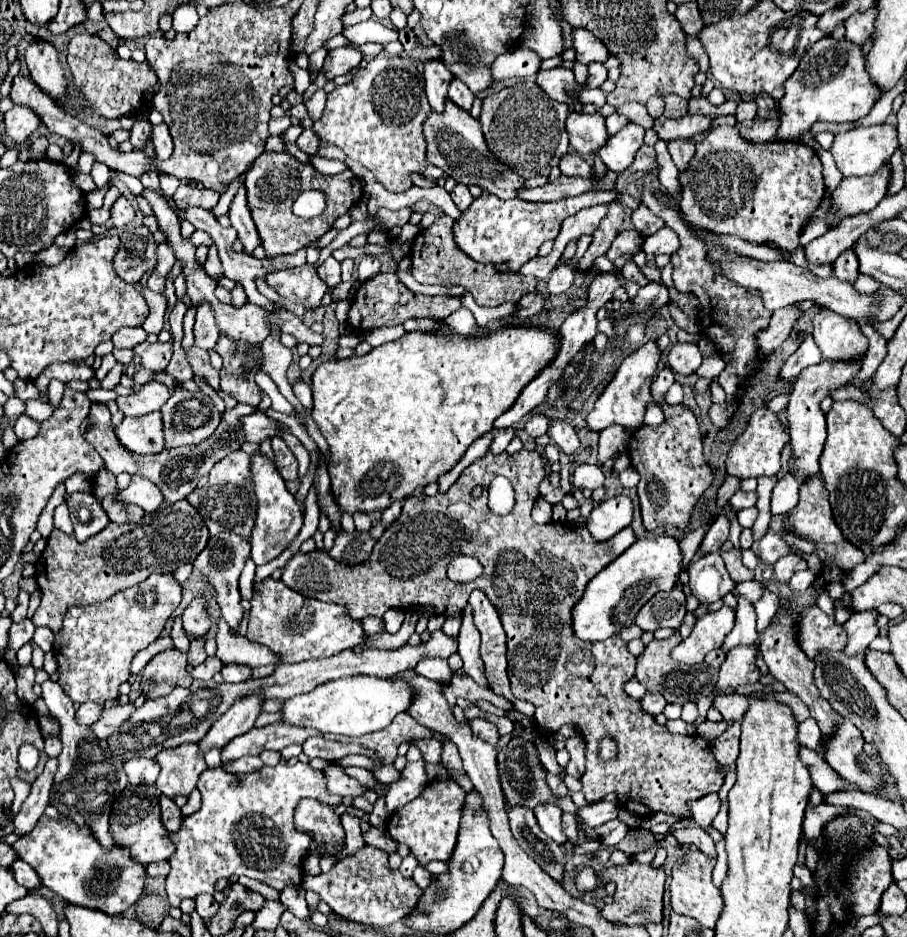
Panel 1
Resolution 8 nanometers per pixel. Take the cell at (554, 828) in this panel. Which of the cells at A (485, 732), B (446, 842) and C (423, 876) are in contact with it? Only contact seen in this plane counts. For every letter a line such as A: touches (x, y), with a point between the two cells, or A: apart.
A: apart
B: apart
C: apart

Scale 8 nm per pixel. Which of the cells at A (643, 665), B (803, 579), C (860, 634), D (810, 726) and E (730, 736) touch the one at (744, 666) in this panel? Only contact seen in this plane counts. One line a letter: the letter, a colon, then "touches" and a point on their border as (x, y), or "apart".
A: touches (717, 678)
B: apart
C: apart
D: apart
E: apart

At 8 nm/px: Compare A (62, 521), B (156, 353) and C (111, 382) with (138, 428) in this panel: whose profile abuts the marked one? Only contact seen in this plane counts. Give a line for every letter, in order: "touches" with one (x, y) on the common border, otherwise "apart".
A: apart
B: apart
C: apart

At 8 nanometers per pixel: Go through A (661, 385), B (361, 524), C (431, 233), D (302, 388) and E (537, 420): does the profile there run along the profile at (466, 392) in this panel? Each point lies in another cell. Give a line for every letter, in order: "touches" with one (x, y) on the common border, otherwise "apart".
A: apart
B: touches (362, 511)
C: apart
D: touches (312, 397)
E: apart

